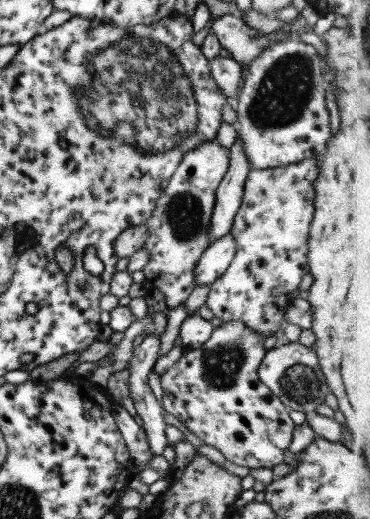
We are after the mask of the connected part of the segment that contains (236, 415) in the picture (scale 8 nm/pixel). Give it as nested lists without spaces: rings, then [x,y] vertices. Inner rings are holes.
[[[230,320],[230,322],[221,322],[216,328],[213,328],[211,336],[208,340],[205,340],[204,344],[200,348],[194,350],[184,349],[182,354],[178,356],[174,366],[168,366],[168,370],[164,370],[162,374],[159,375],[160,386],[162,388],[162,397],[160,400],[160,406],[168,414],[175,416],[183,425],[187,428],[194,436],[197,436],[208,446],[216,448],[219,450],[227,461],[236,464],[236,466],[247,466],[248,468],[272,468],[276,464],[283,462],[285,457],[284,451],[288,448],[290,444],[293,430],[295,429],[294,423],[288,417],[287,408],[270,392],[267,386],[264,386],[257,376],[257,368],[264,356],[265,350],[262,347],[262,342],[264,341],[264,336],[249,330],[244,326],[244,322],[240,320]]]

